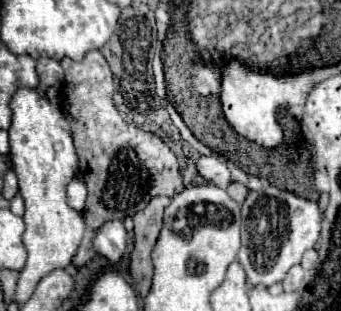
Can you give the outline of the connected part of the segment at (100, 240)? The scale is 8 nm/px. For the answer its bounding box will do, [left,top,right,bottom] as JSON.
[93,220,127,262]

